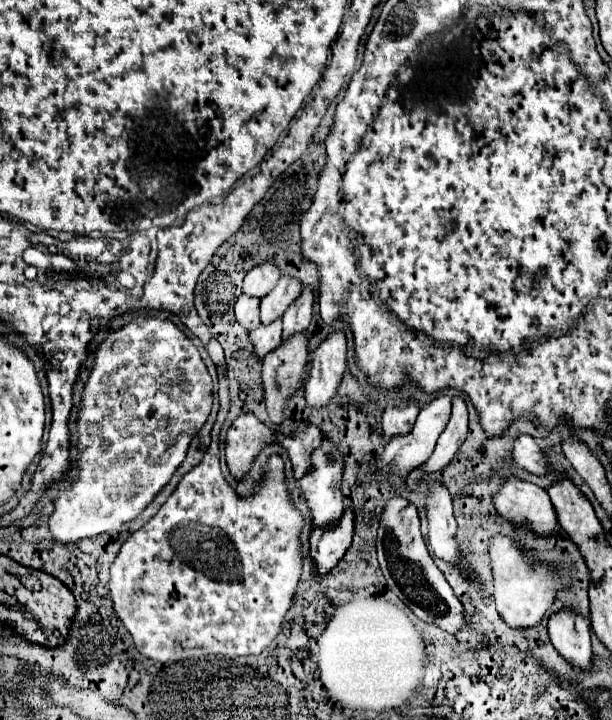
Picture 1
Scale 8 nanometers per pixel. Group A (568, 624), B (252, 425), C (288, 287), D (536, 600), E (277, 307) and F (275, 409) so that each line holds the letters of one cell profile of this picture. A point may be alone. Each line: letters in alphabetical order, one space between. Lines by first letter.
A
B
C E
D
F

